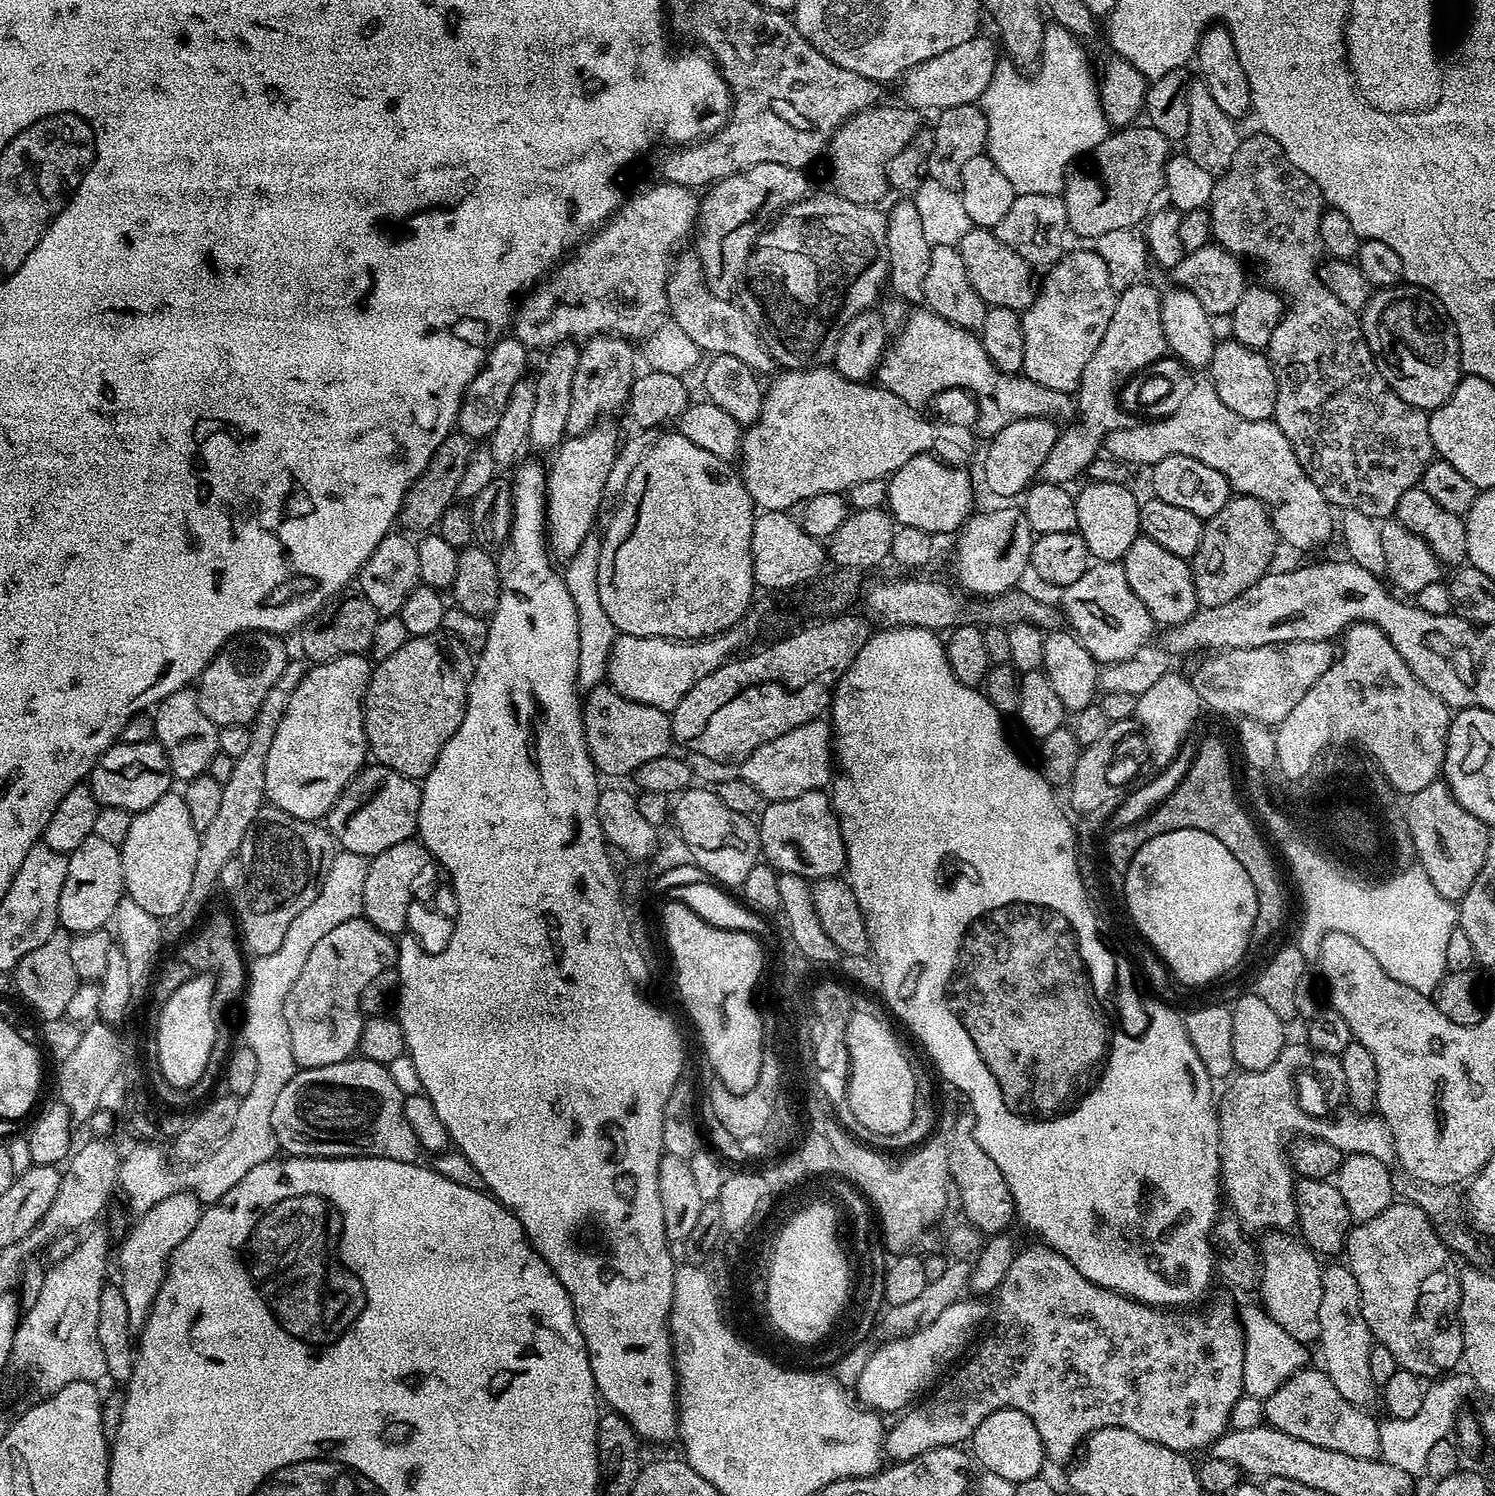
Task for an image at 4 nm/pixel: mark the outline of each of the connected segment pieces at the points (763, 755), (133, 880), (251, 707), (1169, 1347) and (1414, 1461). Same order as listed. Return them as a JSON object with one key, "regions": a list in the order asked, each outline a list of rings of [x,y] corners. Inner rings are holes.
{"regions":[[[[827,719],[811,720],[798,726],[749,754],[745,760],[733,767],[728,762],[717,762],[706,758],[706,754],[688,752],[686,759],[693,777],[701,785],[715,786],[727,780],[740,779],[758,790],[758,794],[768,802],[798,798],[798,794],[819,792],[827,789],[834,775],[834,737],[831,723]]],[[[179,791],[168,792],[162,798],[158,798],[158,802],[154,802],[154,806],[135,813],[124,843],[119,845],[126,895],[134,902],[138,902],[138,906],[142,906],[142,910],[148,911],[149,914],[161,918],[178,914],[182,902],[186,899],[186,894],[189,893],[190,882],[193,881],[201,837],[194,822],[190,822],[189,807]]],[[[242,632],[214,654],[198,677],[202,714],[220,728],[235,724],[251,725],[262,700],[274,686],[290,659],[288,648],[274,632]]],[[[1047,1246],[1039,1247],[1024,1248],[1021,1252],[1019,1249],[1013,1255],[1010,1270],[1006,1270],[1006,1278],[1002,1278],[999,1288],[994,1293],[996,1308],[994,1304],[994,1319],[991,1321],[991,1324],[993,1323],[992,1333],[984,1341],[982,1341],[983,1339],[979,1341],[979,1344],[981,1343],[980,1349],[972,1357],[969,1355],[931,1395],[913,1403],[899,1417],[901,1420],[893,1428],[891,1425],[885,1431],[884,1455],[889,1461],[901,1464],[918,1454],[926,1454],[935,1448],[963,1445],[965,1442],[971,1441],[974,1430],[978,1430],[978,1422],[982,1422],[982,1418],[994,1414],[994,1410],[1006,1410],[1007,1408],[1022,1410],[1022,1414],[1026,1414],[1026,1418],[1030,1418],[1030,1422],[1034,1422],[1034,1427],[1038,1430],[1038,1438],[1042,1438],[1045,1457],[1051,1463],[1053,1460],[1056,1464],[1065,1463],[1064,1465],[1067,1465],[1077,1455],[1078,1449],[1088,1439],[1091,1432],[1097,1432],[1103,1428],[1134,1430],[1134,1434],[1138,1434],[1150,1442],[1158,1442],[1170,1450],[1185,1454],[1193,1454],[1192,1452],[1198,1451],[1199,1448],[1207,1449],[1219,1436],[1229,1431],[1234,1404],[1238,1402],[1240,1396],[1244,1395],[1244,1379],[1242,1378],[1244,1325],[1238,1315],[1237,1305],[1232,1305],[1228,1300],[1216,1300],[1213,1304],[1205,1303],[1199,1310],[1154,1308],[1151,1304],[1131,1300],[1130,1297],[1124,1296],[1120,1292],[1090,1282],[1085,1276],[1078,1274],[1078,1270],[1074,1270],[1074,1266],[1062,1254],[1058,1254],[1053,1248]]],[[[1466,1370],[1461,1371],[1461,1374],[1458,1373],[1452,1372],[1431,1381],[1426,1386],[1425,1401],[1422,1402],[1421,1409],[1414,1414],[1414,1417],[1406,1419],[1389,1417],[1379,1423],[1379,1457],[1385,1464],[1406,1470],[1413,1476],[1424,1472],[1426,1457],[1430,1454],[1431,1447],[1449,1437],[1459,1419],[1462,1402],[1472,1392],[1477,1391],[1472,1375]]]]}

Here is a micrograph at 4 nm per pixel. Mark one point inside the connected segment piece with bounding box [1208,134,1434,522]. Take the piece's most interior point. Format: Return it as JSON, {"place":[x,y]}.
{"place":[1362,446]}

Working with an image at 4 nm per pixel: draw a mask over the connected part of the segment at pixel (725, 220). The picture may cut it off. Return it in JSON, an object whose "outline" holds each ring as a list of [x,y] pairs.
{"outline":[[[762,162],[755,164],[752,168],[739,171],[733,176],[726,177],[725,180],[718,181],[700,200],[698,231],[694,236],[695,240],[698,240],[696,252],[702,267],[709,267],[715,272],[721,263],[722,242],[725,241],[726,236],[737,230],[738,226],[755,218],[756,212],[773,188],[778,188],[781,199],[785,199],[788,205],[796,204],[799,200],[806,200],[810,195],[808,180],[804,177],[805,173],[800,170],[781,171],[778,162]]]}

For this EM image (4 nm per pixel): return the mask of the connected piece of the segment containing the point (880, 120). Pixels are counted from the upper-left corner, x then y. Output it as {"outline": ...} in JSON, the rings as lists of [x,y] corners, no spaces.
{"outline":[[[873,106],[856,112],[832,135],[826,157],[830,164],[830,176],[835,193],[848,202],[865,206],[876,206],[890,192],[887,167],[896,154],[914,138],[922,128],[921,113],[915,108],[884,108]]]}

